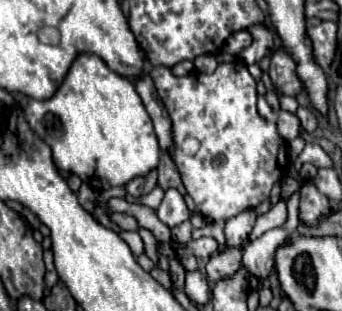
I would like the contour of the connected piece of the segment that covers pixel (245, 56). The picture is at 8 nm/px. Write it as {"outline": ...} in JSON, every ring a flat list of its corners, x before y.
{"outline":[[262,24,250,26,248,32,254,36,254,42,252,42,248,48,244,48,238,56,240,56,246,64,254,64,254,62,260,62,262,56,270,54,270,52,276,48,276,44,274,44,274,34,272,34,268,28,264,28]]}

